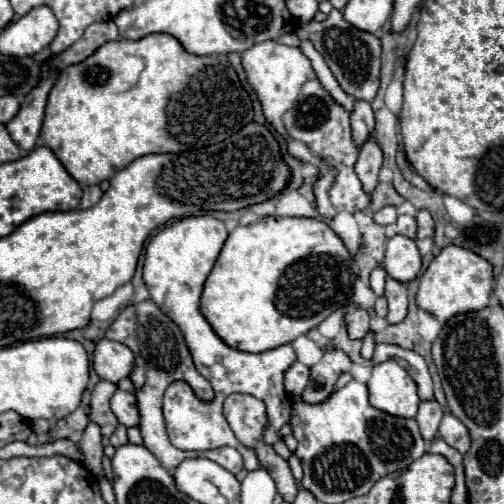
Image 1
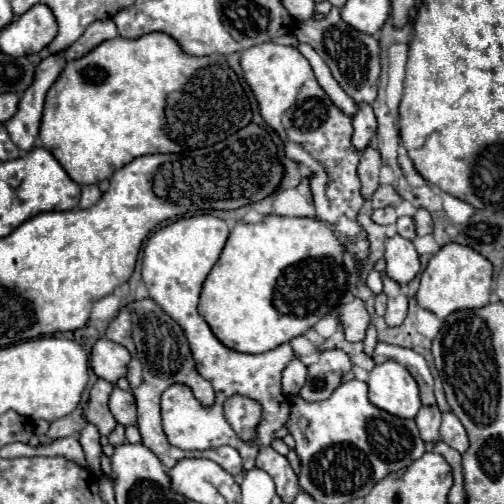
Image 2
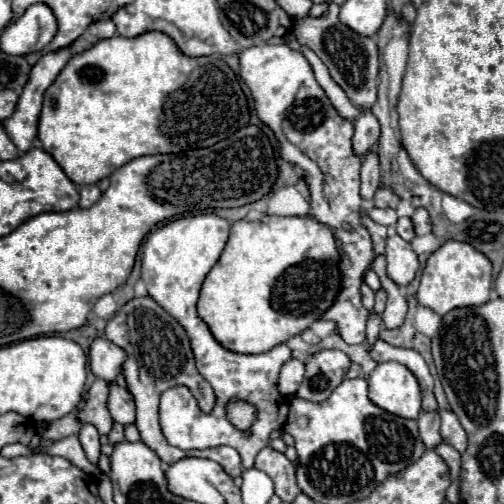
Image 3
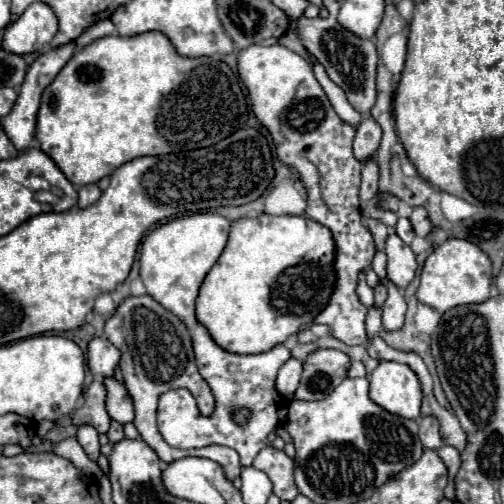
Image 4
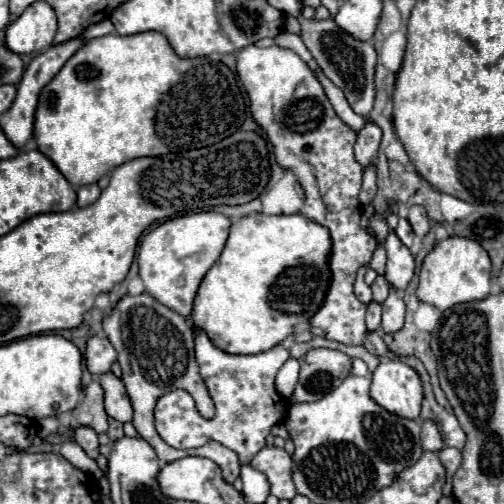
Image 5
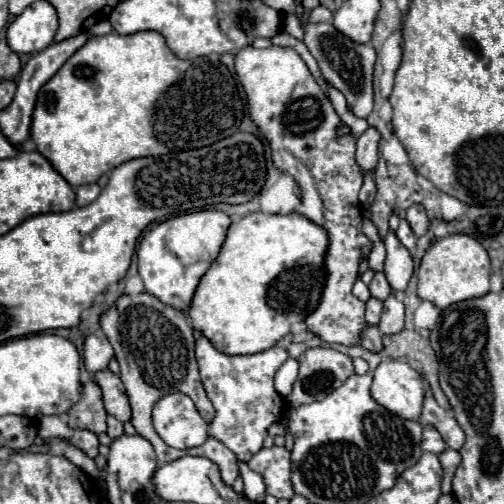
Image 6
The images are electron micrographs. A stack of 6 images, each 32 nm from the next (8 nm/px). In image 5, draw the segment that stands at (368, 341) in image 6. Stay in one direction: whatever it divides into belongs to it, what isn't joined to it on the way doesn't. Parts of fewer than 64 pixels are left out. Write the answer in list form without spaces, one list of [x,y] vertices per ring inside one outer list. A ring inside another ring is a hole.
[[[368,332],[364,346],[366,346],[366,350],[368,350],[370,354],[374,354],[374,356],[378,356],[378,358],[402,360],[400,356],[396,356],[396,352],[392,352],[392,350],[390,350],[390,348],[384,344],[384,340],[380,338],[380,334],[378,334],[378,332]]]

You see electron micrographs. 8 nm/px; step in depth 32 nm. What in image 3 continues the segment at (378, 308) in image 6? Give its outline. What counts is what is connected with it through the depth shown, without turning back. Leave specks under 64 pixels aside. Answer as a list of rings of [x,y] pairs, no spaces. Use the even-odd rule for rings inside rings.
[[[370,314],[368,328],[366,328],[366,344],[368,344],[368,348],[372,348],[372,344],[376,342],[378,332],[380,332],[380,320],[378,320],[378,314]]]

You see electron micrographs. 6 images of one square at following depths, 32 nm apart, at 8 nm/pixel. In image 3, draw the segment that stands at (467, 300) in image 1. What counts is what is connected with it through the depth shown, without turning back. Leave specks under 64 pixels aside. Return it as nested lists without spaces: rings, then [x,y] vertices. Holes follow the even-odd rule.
[[[448,240],[428,258],[420,278],[416,300],[422,306],[434,310],[442,318],[454,308],[486,304],[490,300],[490,290],[492,290],[492,262],[470,244]]]

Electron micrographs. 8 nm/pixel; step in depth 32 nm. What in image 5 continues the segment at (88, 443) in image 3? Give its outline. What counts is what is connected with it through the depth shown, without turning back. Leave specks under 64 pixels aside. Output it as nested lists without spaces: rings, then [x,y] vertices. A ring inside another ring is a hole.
[[[80,426],[80,428],[76,428],[76,432],[74,432],[74,440],[84,448],[84,452],[90,456],[90,458],[98,458],[98,434],[92,430],[92,428],[88,428],[88,426]]]

